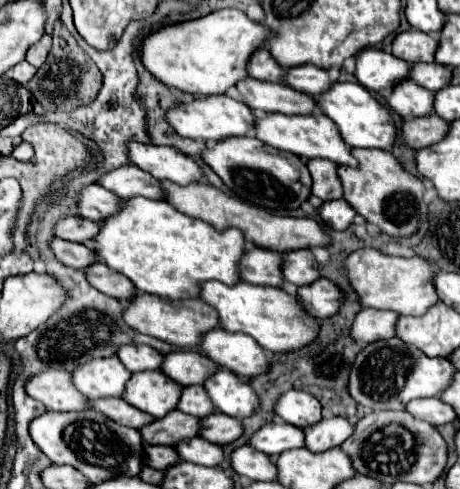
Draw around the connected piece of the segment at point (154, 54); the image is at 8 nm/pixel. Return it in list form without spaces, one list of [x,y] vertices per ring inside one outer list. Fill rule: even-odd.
[[[224,8],[202,18],[168,24],[150,32],[140,46],[140,60],[144,68],[168,88],[194,96],[224,94],[238,80],[246,78],[246,62],[250,54],[270,36],[270,30],[248,20],[242,10]]]

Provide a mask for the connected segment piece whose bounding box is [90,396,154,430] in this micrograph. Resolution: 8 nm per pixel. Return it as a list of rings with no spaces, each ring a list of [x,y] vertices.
[[[120,396],[90,400],[90,408],[102,412],[104,416],[108,416],[110,420],[114,420],[114,422],[118,422],[122,426],[132,426],[136,430],[154,420],[150,414],[140,412],[138,408],[132,408],[130,404],[126,404],[126,400],[120,398]]]

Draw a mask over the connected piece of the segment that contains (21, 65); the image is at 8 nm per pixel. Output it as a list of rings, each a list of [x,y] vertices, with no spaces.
[[[24,60],[24,62],[18,62],[16,66],[12,66],[12,68],[6,72],[6,76],[8,76],[10,80],[18,82],[18,84],[26,84],[34,74],[36,74],[36,68],[30,66],[26,60]]]

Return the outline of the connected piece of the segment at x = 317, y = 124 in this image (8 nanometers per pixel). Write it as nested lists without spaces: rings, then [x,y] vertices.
[[[266,114],[264,118],[256,118],[254,124],[254,136],[268,146],[274,146],[278,150],[292,152],[302,158],[328,158],[334,164],[346,164],[346,166],[356,166],[356,160],[350,154],[350,148],[344,144],[342,136],[338,134],[336,124],[326,120],[326,116],[318,114]]]

